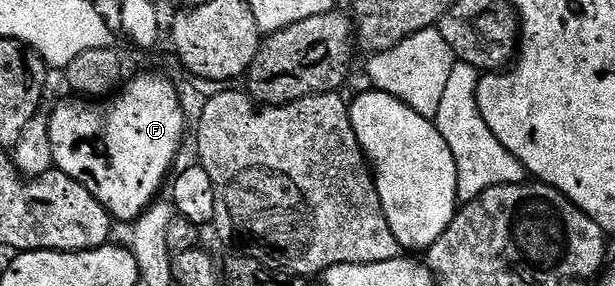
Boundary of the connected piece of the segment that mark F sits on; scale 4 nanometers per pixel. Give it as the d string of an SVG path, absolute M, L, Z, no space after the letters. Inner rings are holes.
M138 76L124 88L97 102L86 98L60 101L54 112L49 113L50 137L54 168L83 184L106 207L115 221L133 222L141 212L145 212L159 199L161 192L158 191L161 190L166 175L167 180L171 175L170 167L173 166L174 159L182 148L182 139L186 136L186 112L182 109L182 100L178 97L173 82L162 76Z

